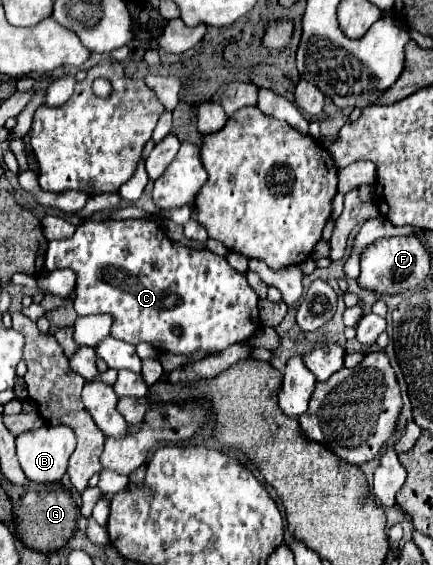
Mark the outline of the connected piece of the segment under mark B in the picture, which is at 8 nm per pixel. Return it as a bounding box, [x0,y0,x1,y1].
[16,426,76,482]

